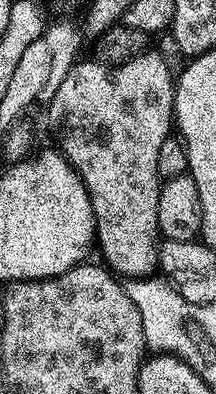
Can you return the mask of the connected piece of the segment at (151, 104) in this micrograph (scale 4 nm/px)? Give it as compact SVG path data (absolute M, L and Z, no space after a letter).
M155 50L138 54L138 58L130 58L130 62L126 62L117 68L107 68L104 64L97 64L95 59L88 58L85 64L77 62L72 65L66 74L66 78L62 78L62 86L58 86L58 90L54 90L54 98L47 101L46 108L48 108L48 124L52 127L53 134L56 135L55 147L63 152L64 157L70 161L72 168L82 178L82 182L88 191L90 206L94 210L94 218L96 219L95 243L98 248L100 244L100 252L104 255L105 260L103 263L120 278L151 277L157 271L160 262L160 242L162 239L158 226L158 194L162 183L162 177L158 170L158 146L162 146L162 142L166 142L166 138L174 128L176 110L174 72L168 69L167 62Z

